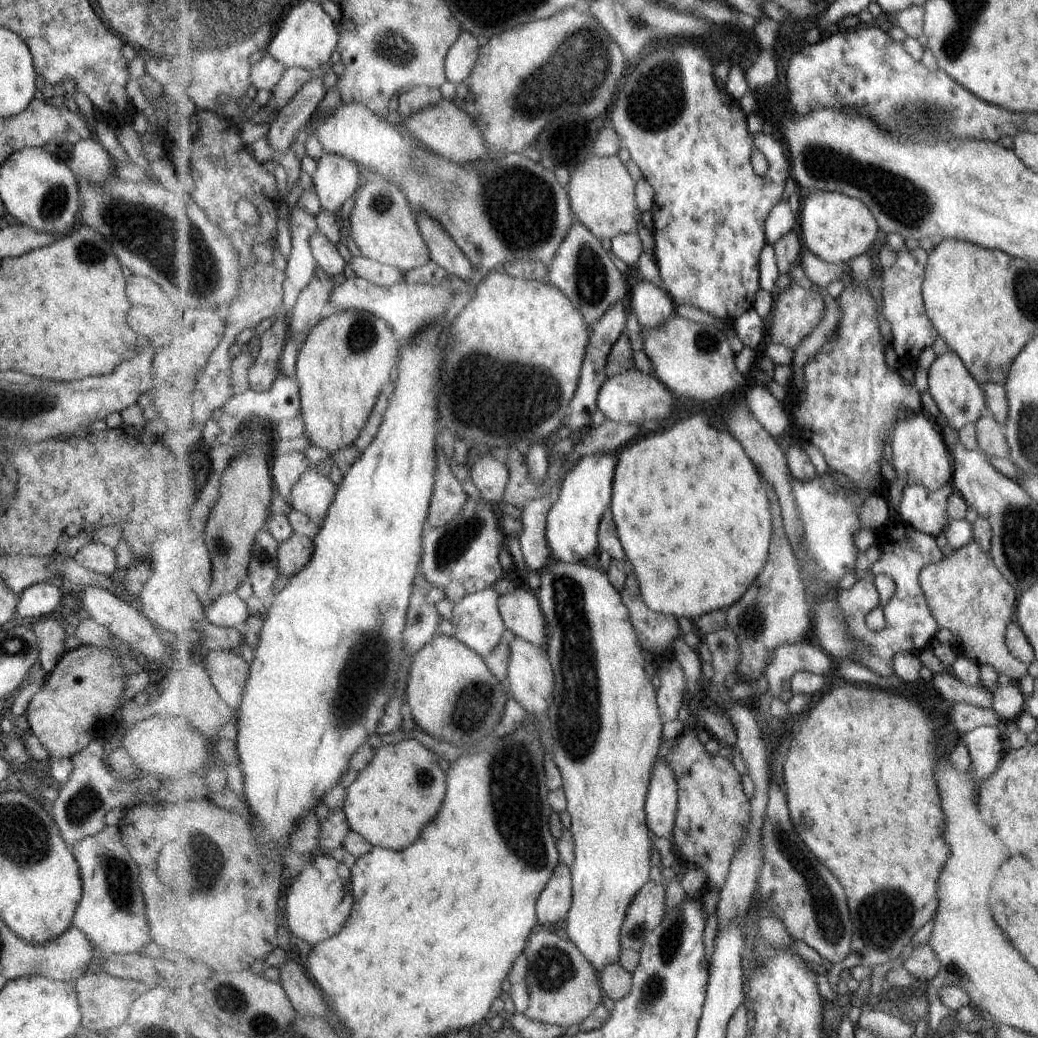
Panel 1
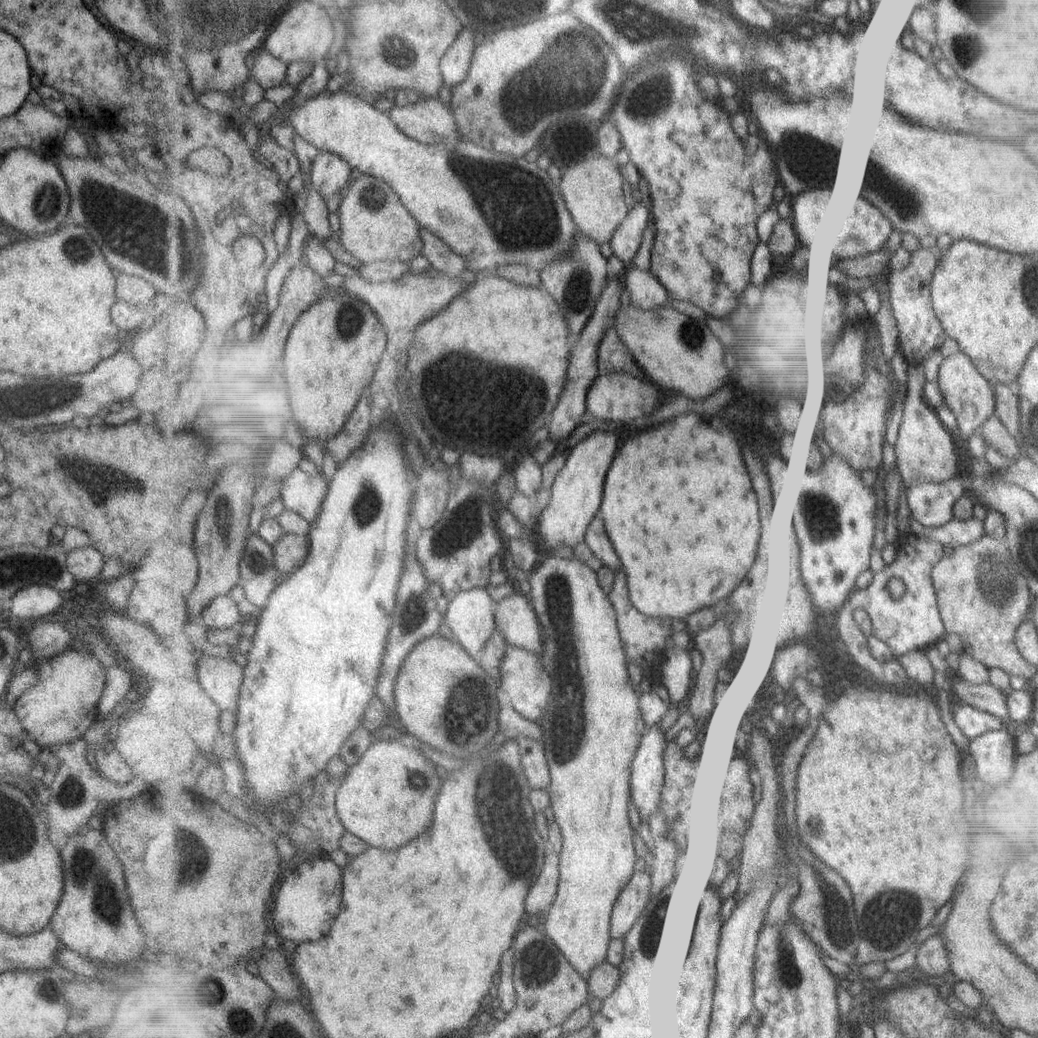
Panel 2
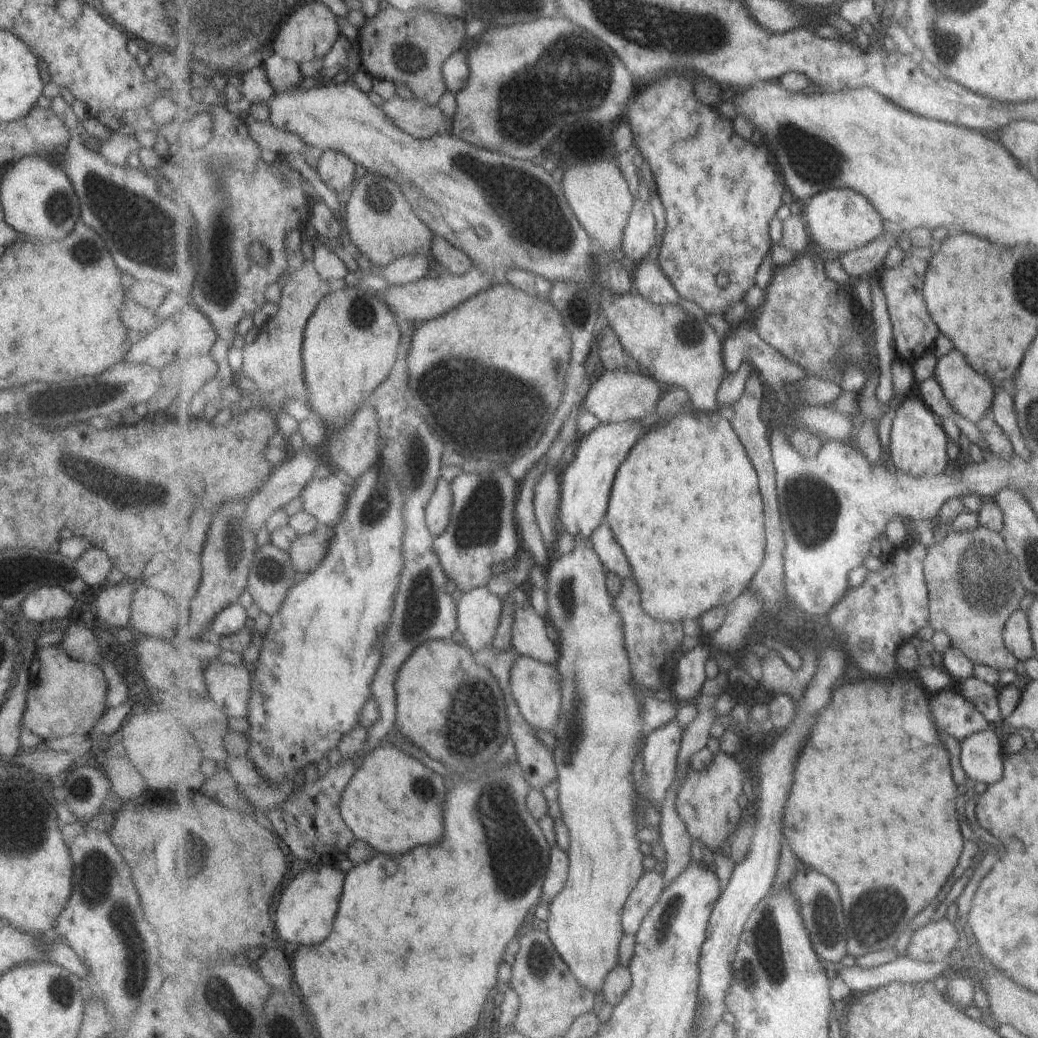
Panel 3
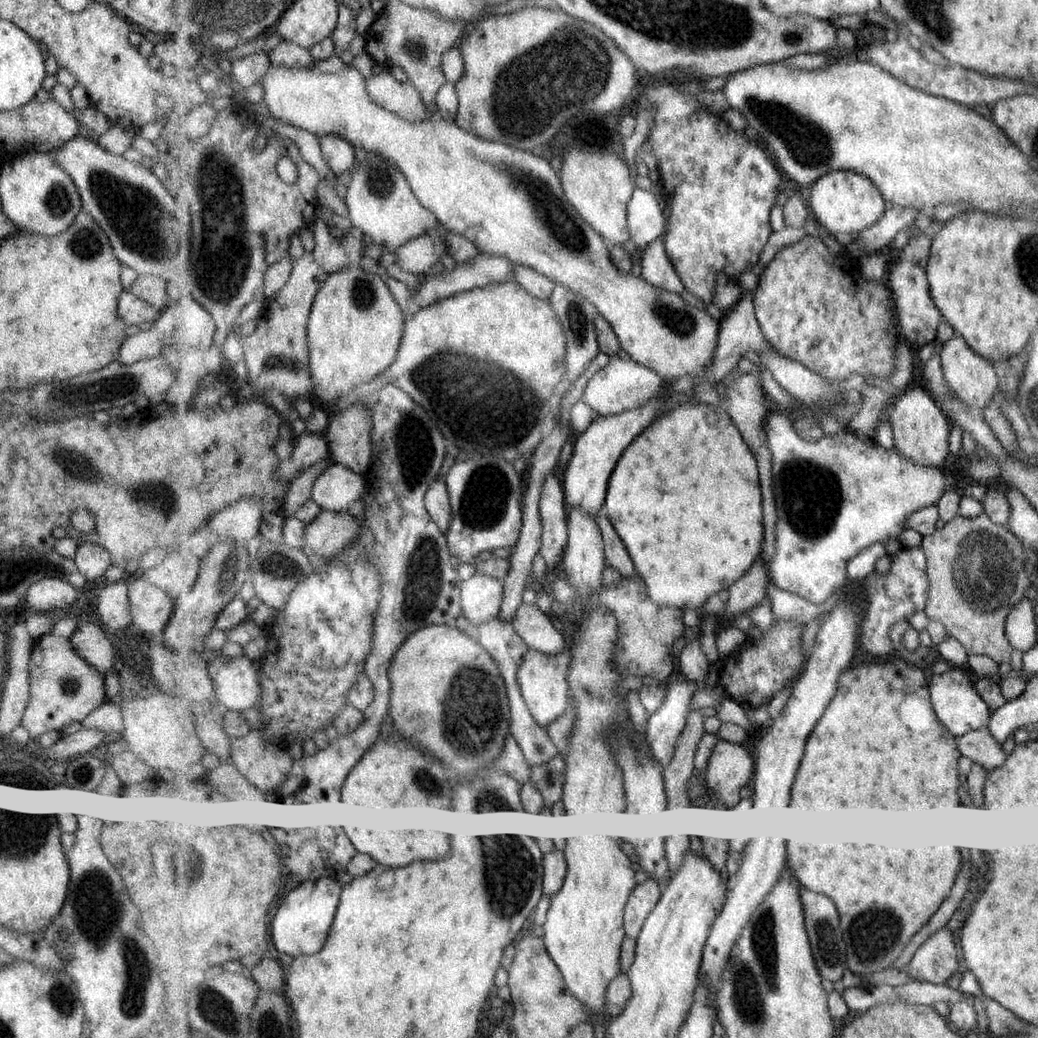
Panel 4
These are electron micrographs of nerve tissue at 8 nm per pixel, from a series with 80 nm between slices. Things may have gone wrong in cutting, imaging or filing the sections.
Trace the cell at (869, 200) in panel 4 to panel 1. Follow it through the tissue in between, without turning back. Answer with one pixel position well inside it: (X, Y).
(838, 228)

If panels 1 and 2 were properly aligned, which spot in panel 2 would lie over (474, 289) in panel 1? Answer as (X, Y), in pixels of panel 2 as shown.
(465, 287)

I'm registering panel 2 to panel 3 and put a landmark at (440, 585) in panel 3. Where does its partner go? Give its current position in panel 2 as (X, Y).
(432, 583)

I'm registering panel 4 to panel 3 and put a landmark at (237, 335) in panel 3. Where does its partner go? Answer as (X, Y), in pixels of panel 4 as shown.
(237, 327)

